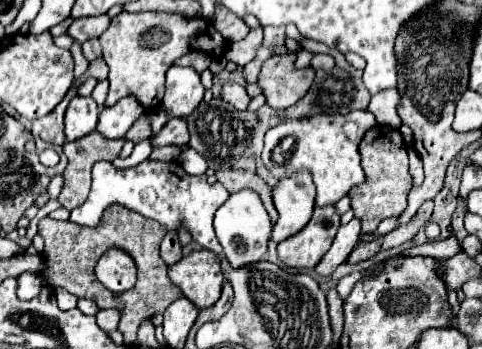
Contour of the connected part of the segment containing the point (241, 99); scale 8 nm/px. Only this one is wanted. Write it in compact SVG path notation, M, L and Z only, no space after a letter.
M227 83L227 85L223 87L223 95L221 95L221 97L225 97L225 99L231 101L231 103L235 103L239 109L247 109L249 103L251 103L251 97L247 95L245 87L235 85L235 83Z

